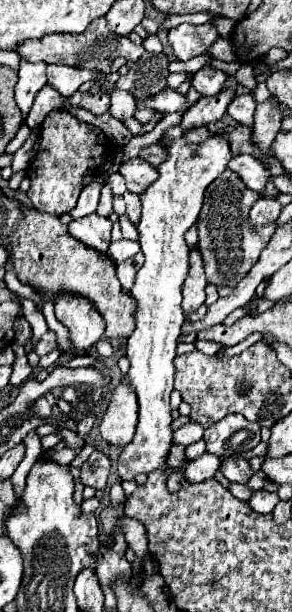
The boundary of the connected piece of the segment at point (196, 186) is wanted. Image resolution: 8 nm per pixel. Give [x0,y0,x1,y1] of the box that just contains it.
[118,135,232,479]

